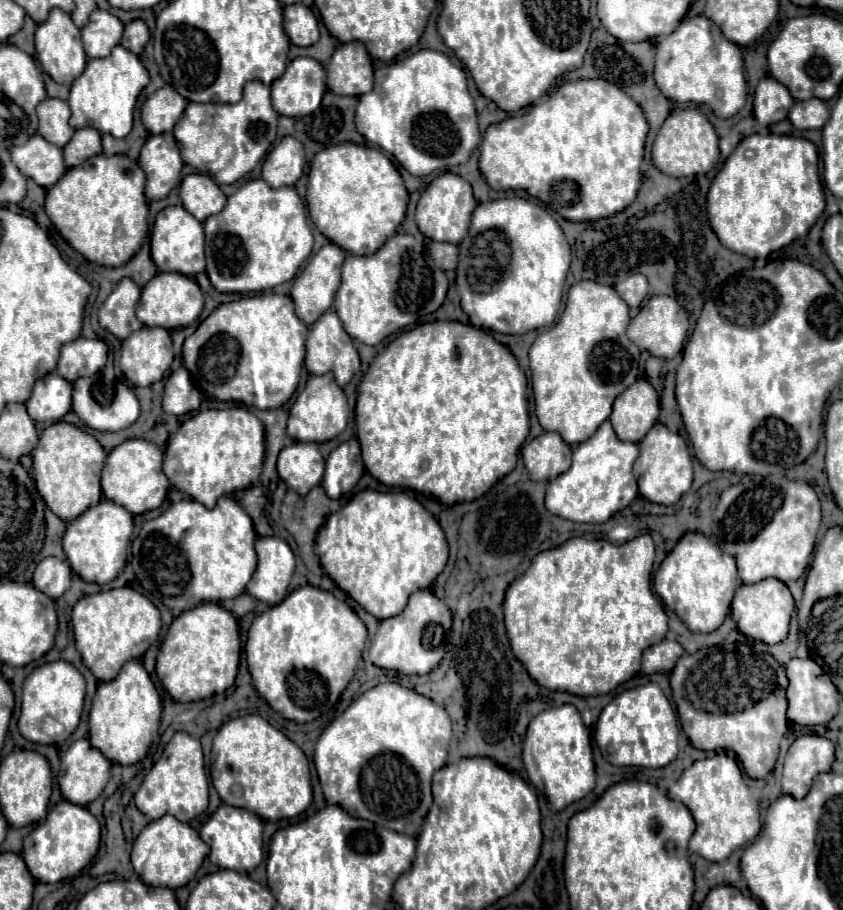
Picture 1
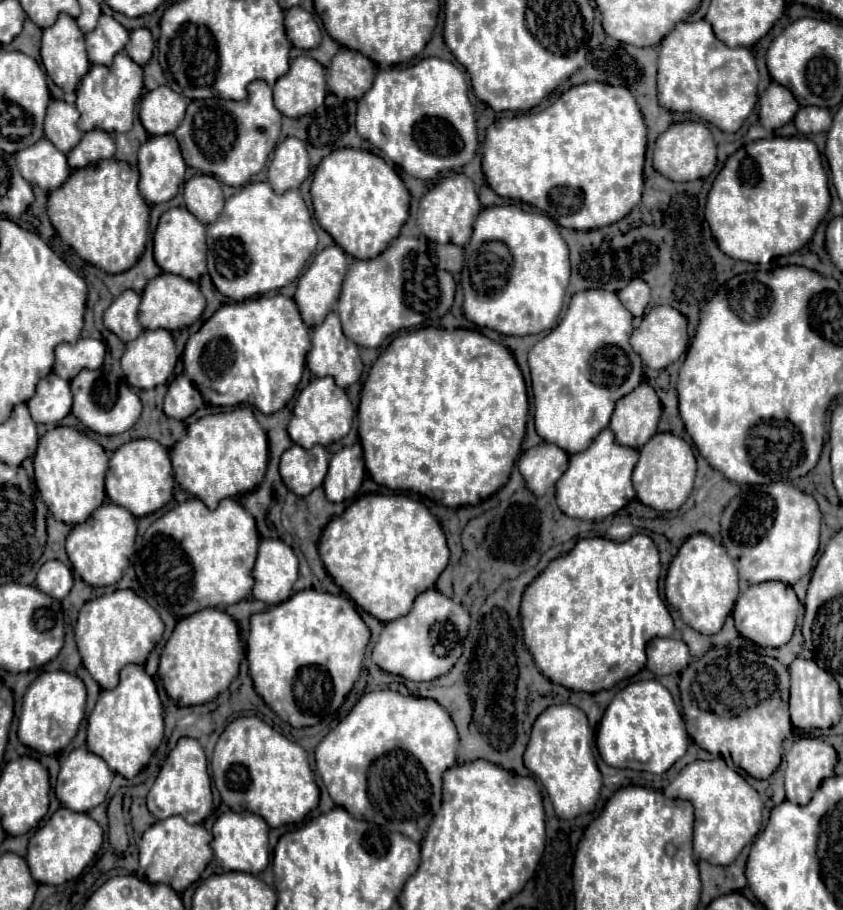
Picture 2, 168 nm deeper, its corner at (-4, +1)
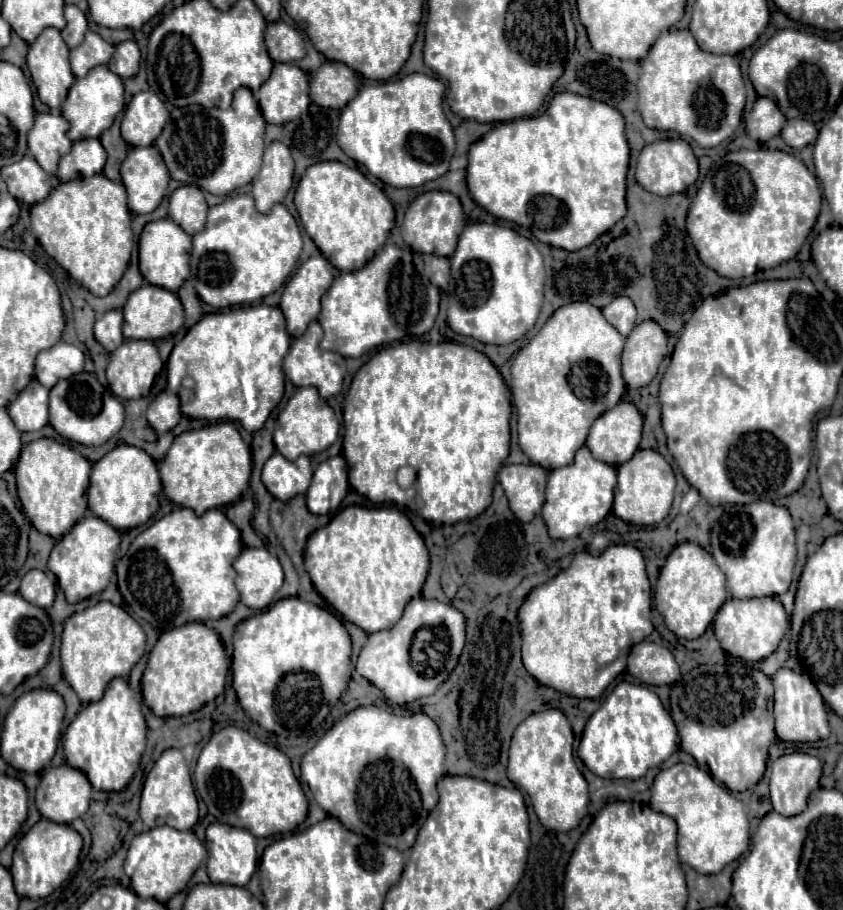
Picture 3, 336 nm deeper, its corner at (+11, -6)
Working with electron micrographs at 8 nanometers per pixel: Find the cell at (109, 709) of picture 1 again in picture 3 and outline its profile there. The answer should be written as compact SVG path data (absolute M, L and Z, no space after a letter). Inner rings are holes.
M116 677L108 683L104 697L88 703L64 733L66 763L84 771L100 791L120 791L134 777L146 749L146 721L128 679Z

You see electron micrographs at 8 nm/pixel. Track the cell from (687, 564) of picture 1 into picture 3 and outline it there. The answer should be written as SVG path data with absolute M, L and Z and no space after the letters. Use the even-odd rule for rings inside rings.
M696 543L678 545L660 569L656 583L656 609L664 615L666 627L684 639L698 639L714 621L714 615L726 601L726 577L714 557Z

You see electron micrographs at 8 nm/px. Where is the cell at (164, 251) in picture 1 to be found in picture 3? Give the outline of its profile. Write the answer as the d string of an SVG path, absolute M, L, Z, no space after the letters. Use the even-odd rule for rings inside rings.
M170 217L150 221L144 225L144 231L138 241L140 251L140 273L150 285L164 287L168 291L178 291L182 283L190 275L190 253L192 253L192 237L180 229Z

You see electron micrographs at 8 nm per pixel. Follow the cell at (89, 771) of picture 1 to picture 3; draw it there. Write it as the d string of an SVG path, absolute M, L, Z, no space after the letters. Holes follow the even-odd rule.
M50 767L42 773L36 791L36 807L42 817L54 823L70 823L88 811L92 785L86 773L70 767Z

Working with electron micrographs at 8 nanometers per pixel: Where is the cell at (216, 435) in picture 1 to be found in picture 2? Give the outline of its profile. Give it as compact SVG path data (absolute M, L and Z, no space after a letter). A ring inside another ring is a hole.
M235 408L199 418L169 454L179 486L205 502L209 510L215 510L223 498L245 494L263 482L267 470L267 434L249 408Z

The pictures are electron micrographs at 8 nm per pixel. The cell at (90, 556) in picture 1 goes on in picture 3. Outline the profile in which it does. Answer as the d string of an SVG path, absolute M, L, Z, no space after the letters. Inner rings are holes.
M96 515L80 519L66 535L62 535L56 541L48 559L48 567L56 575L58 585L64 589L68 603L78 603L106 589L110 577L114 575L118 547L120 547L120 531Z

